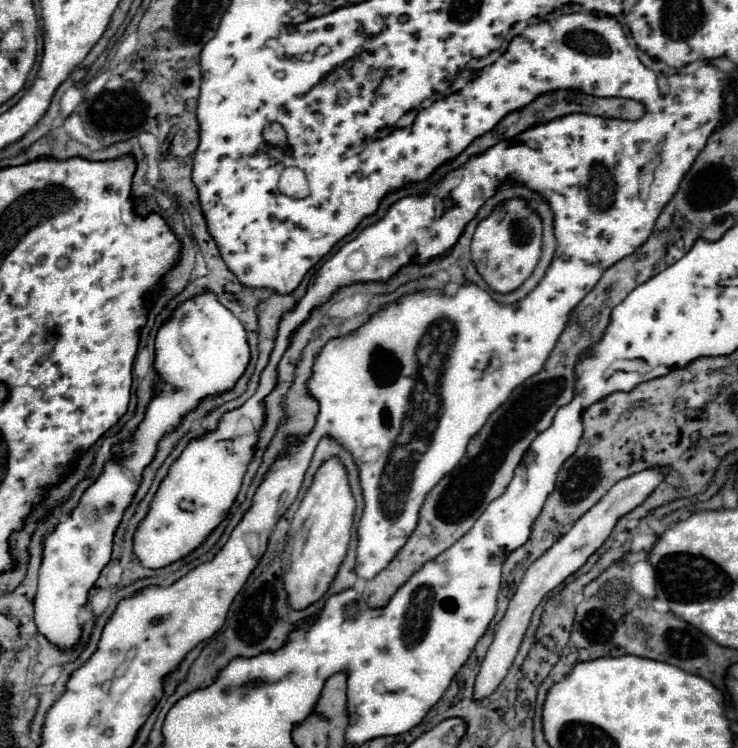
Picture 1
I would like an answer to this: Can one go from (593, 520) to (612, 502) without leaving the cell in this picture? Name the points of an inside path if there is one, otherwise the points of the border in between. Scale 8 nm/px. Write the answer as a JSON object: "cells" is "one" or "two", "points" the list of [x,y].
{"cells":"one","points":[[595,515]]}

